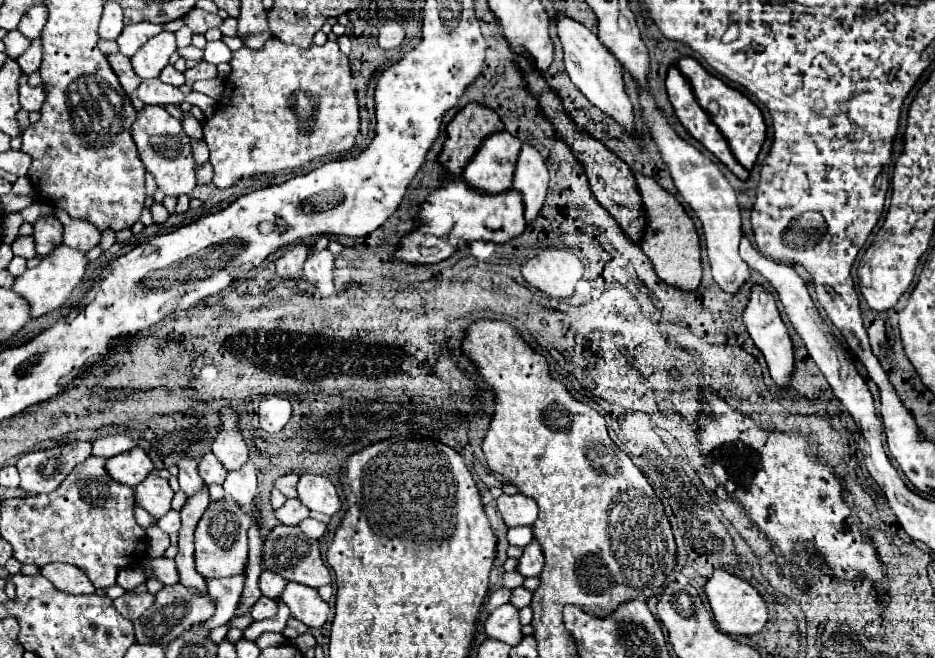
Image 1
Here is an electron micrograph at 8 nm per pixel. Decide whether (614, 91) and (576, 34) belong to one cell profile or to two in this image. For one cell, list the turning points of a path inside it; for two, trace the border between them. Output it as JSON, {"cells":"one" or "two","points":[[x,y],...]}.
{"cells":"one","points":[[595,62]]}

